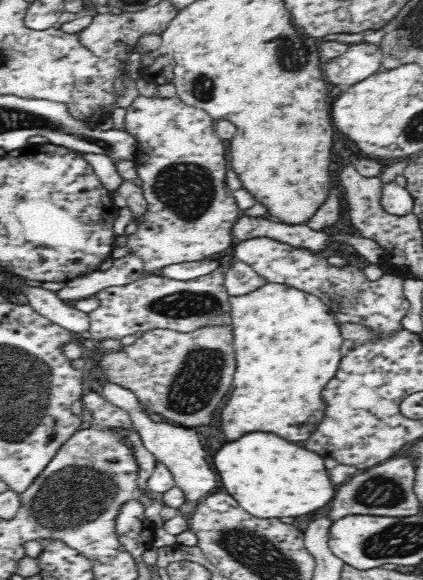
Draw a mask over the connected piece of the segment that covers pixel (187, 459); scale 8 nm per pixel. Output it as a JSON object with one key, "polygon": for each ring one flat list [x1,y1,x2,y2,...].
{"polygon":[[106,383,103,385,103,392,105,399,112,405,116,405,126,410,131,417,133,427,137,434,141,437,144,447,162,464,164,464,173,474,175,486,177,486,183,493,184,505,178,508,180,516,186,517,190,520,192,516,197,513,199,504,216,489,218,481,216,481,216,473,210,469,208,461,206,461,206,453,204,447,200,443,200,437,193,428,184,426,177,426,170,424,168,421,154,423,144,412,144,409,138,408,140,404,135,395,113,383]]}

